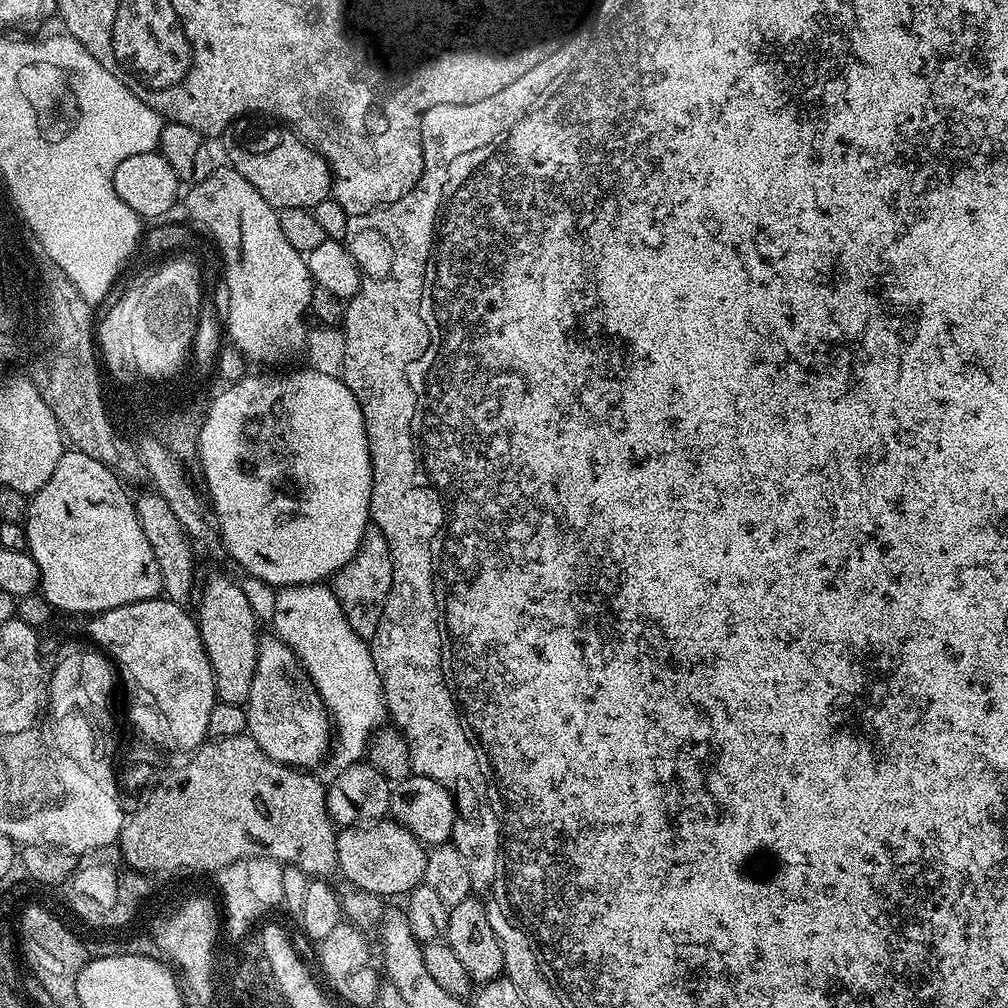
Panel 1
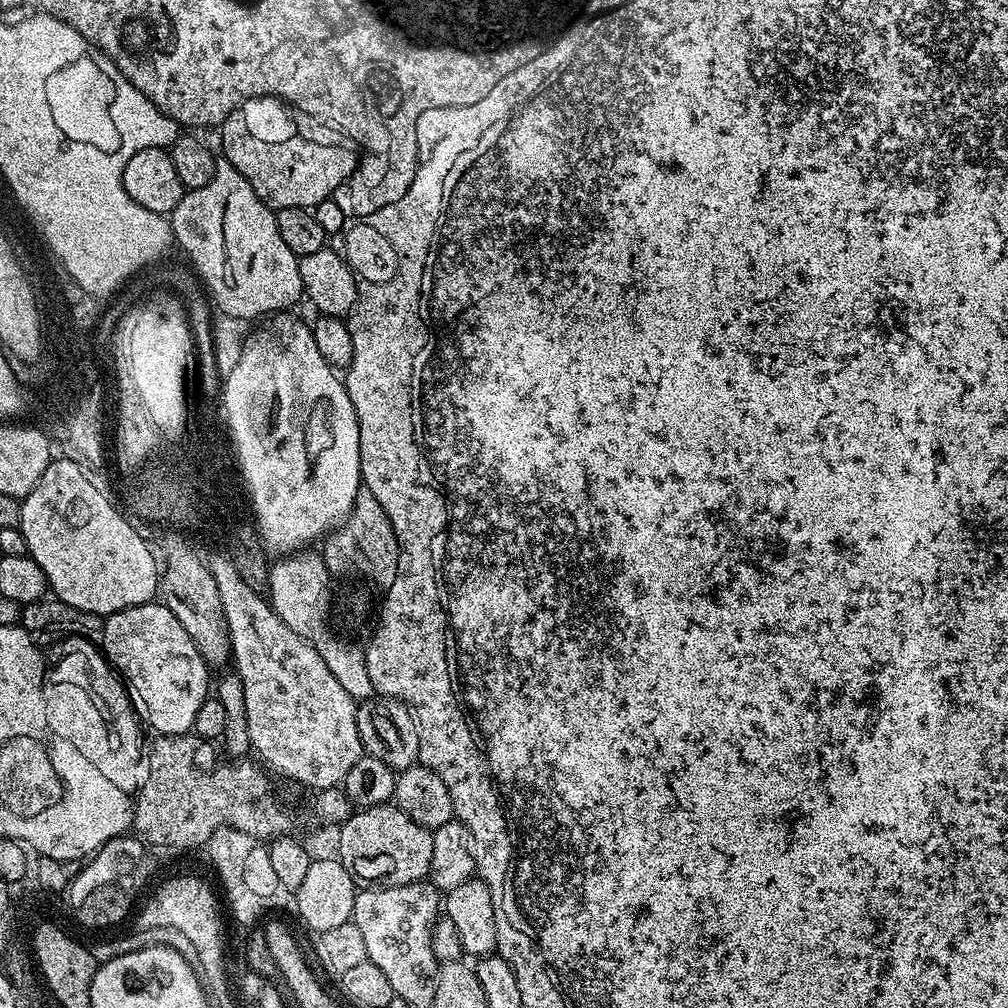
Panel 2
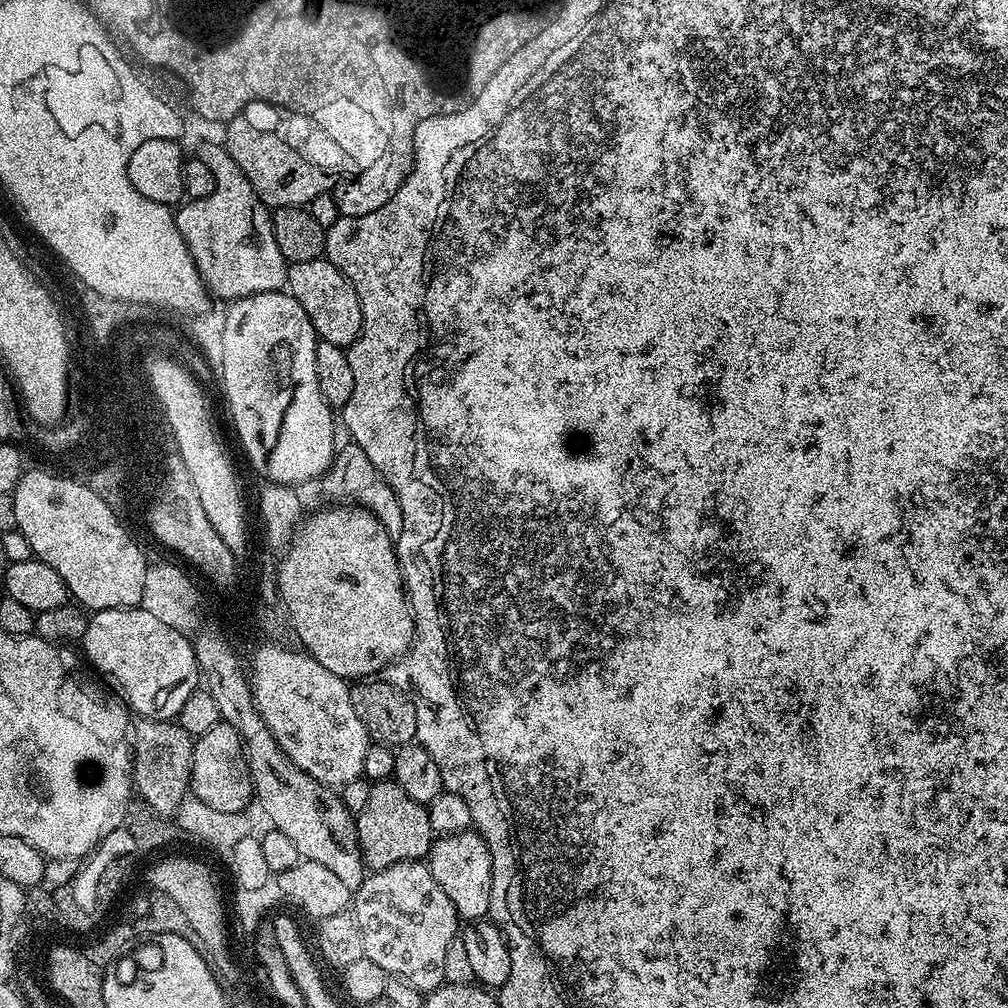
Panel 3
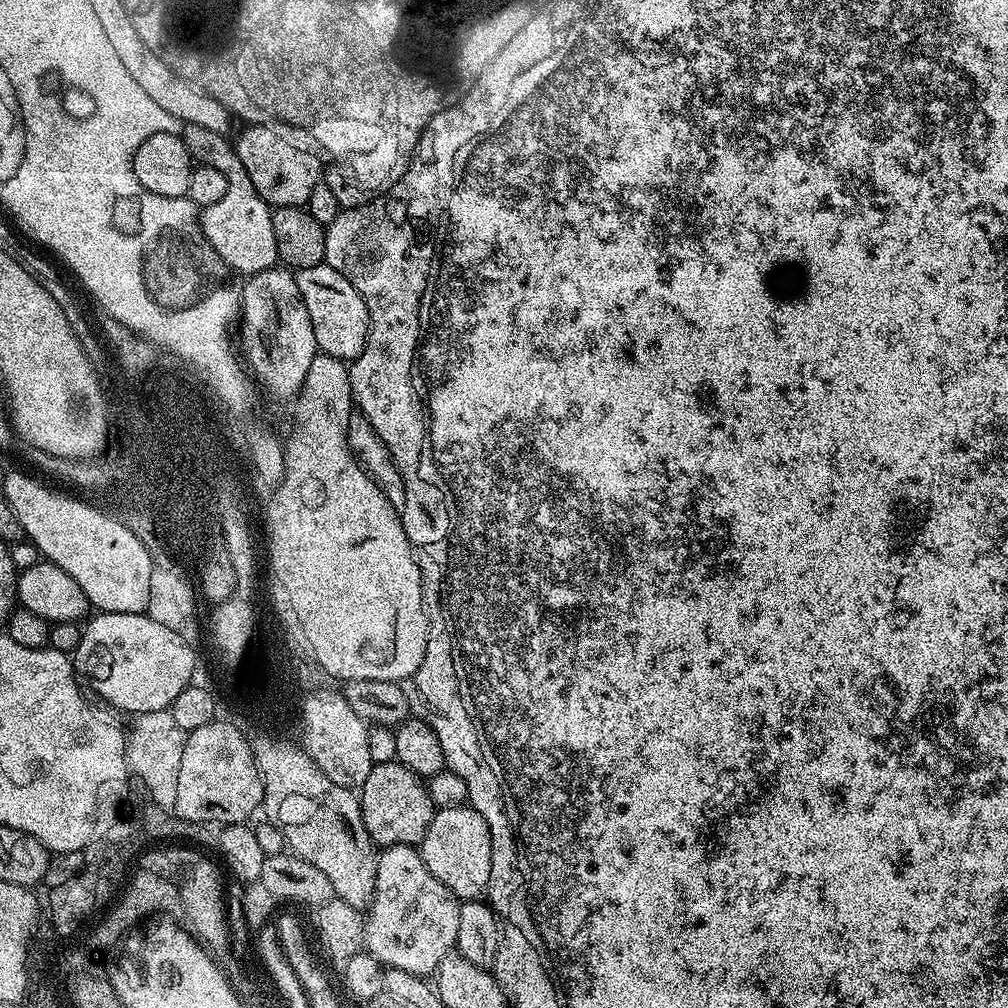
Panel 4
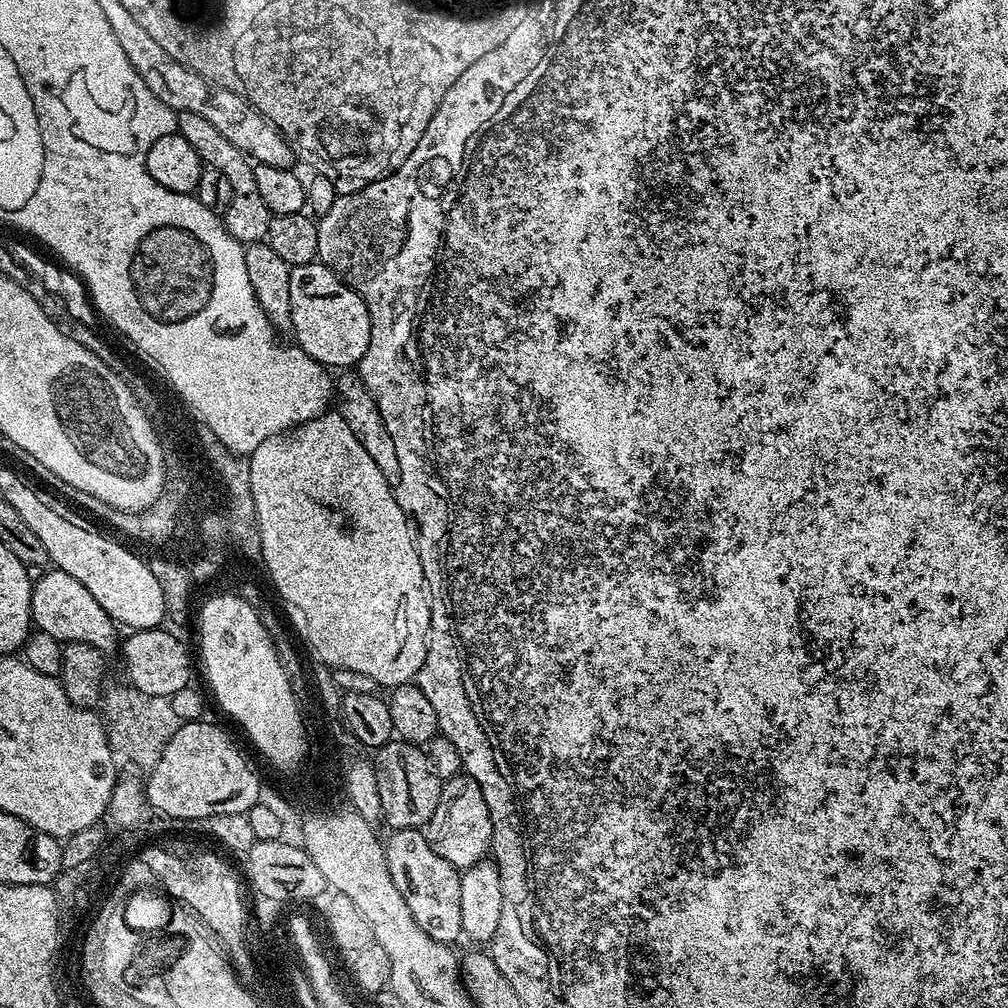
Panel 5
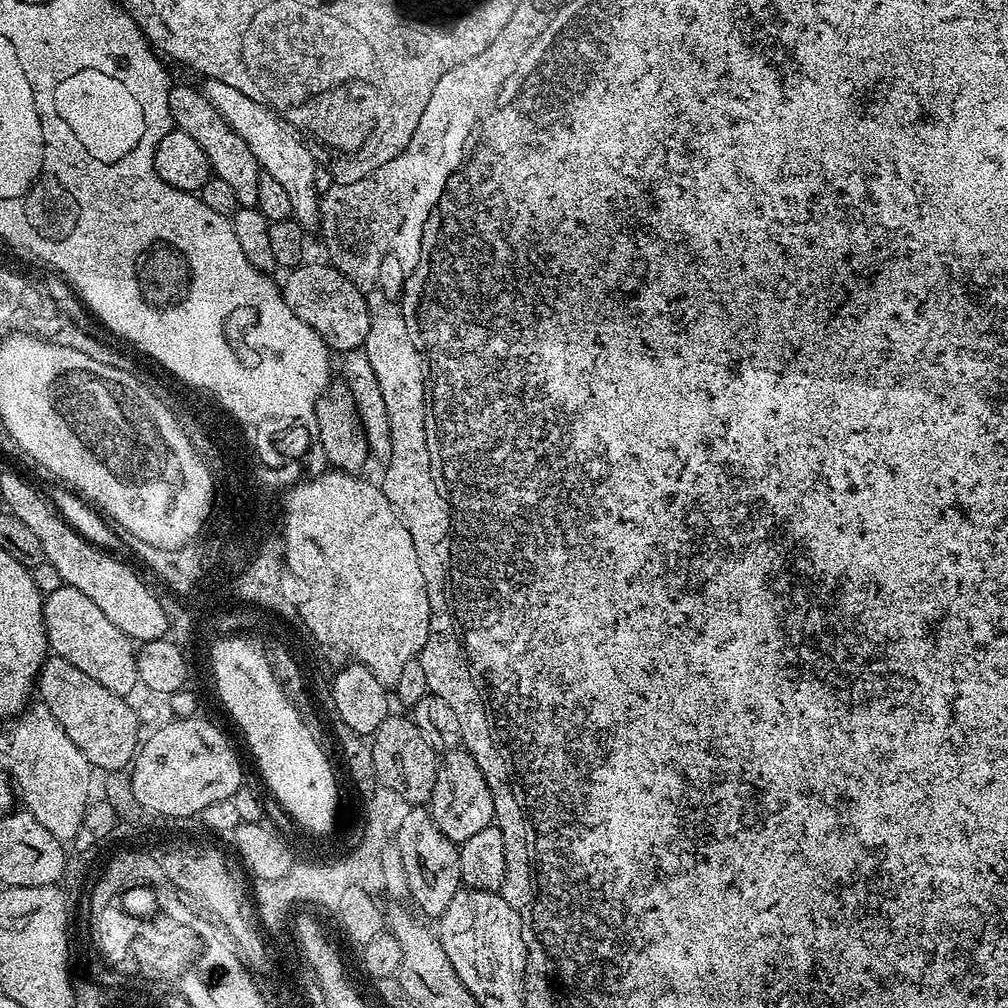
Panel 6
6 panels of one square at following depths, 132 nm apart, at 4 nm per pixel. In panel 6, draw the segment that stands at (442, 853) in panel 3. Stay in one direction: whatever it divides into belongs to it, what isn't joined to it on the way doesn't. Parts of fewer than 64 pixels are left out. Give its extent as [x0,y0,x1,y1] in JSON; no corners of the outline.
[430,747,496,846]

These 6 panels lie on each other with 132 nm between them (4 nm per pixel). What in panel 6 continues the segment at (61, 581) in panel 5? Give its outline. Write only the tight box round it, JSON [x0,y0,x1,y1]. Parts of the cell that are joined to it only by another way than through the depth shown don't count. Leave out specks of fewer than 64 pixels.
[44,584,140,698]

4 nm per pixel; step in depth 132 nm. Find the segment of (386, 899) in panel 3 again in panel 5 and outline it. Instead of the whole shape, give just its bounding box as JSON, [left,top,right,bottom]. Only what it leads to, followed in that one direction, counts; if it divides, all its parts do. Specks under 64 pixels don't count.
[384,828,462,945]

